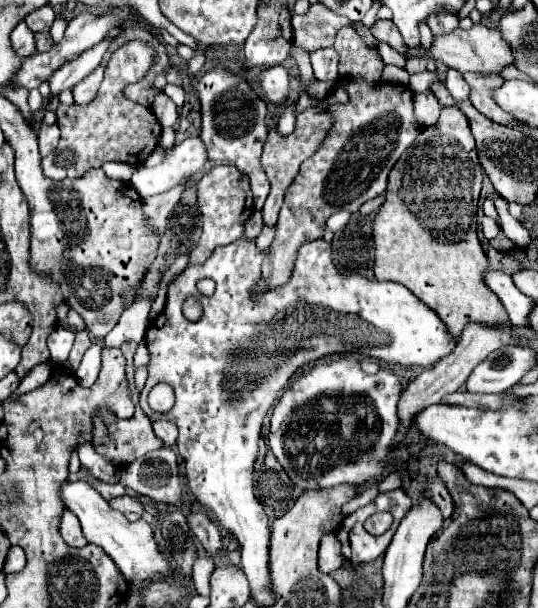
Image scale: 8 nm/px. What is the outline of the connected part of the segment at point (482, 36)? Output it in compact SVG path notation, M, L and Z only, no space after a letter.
M476 24L470 30L456 28L448 36L434 38L434 48L430 50L430 56L448 68L456 68L462 74L464 72L478 72L478 74L500 74L506 66L514 64L514 54L510 50L510 44L502 38L502 32L498 28L486 28L484 24Z

